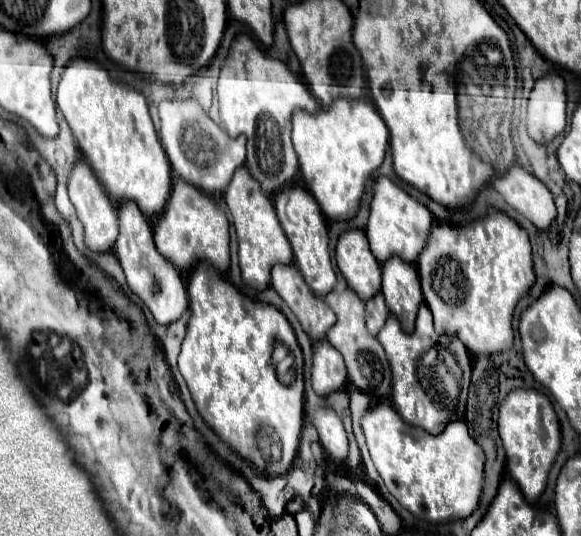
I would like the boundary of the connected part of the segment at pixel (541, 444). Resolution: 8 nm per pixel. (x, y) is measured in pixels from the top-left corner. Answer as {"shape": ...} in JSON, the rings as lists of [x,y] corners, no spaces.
{"shape":[[[513,389],[499,411],[499,435],[507,453],[507,469],[529,503],[543,493],[549,469],[561,445],[559,421],[547,395],[535,389]]]}

